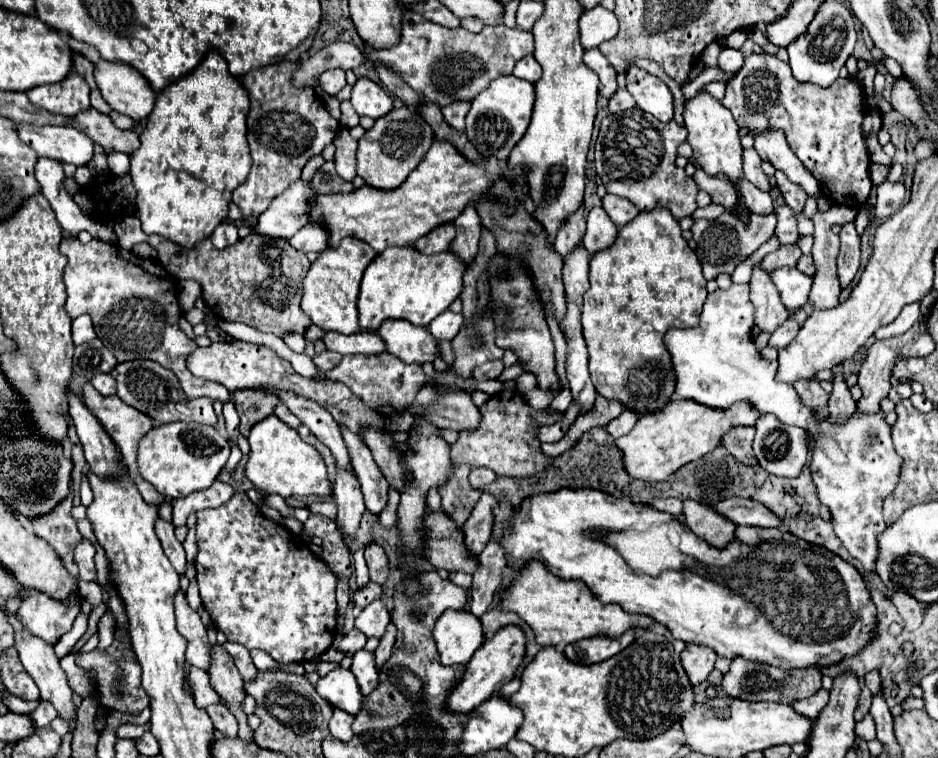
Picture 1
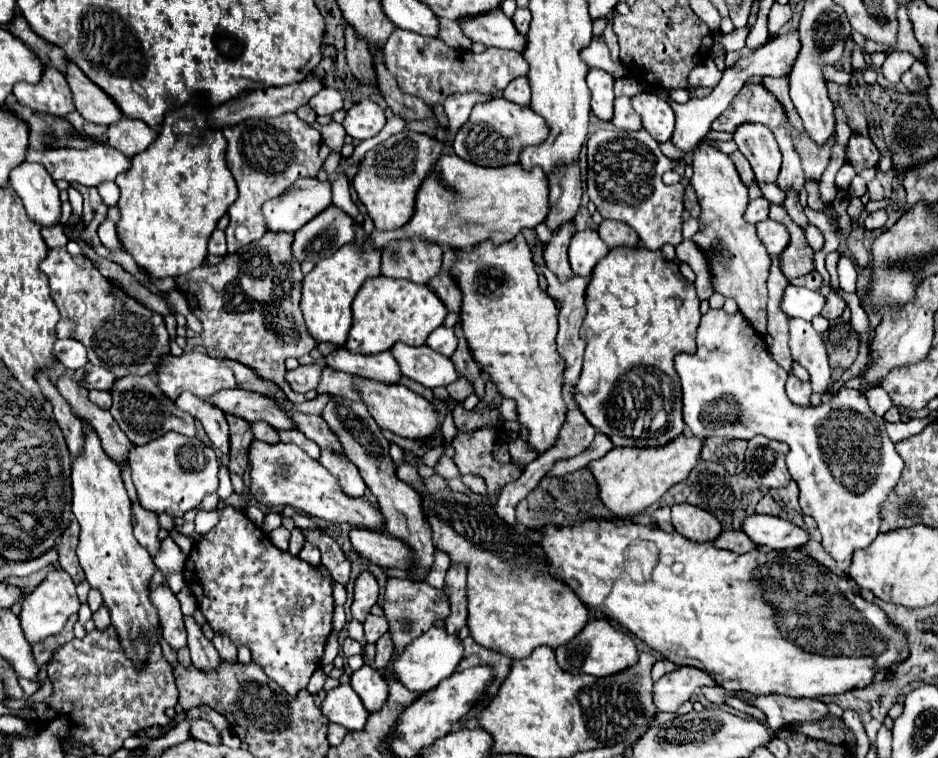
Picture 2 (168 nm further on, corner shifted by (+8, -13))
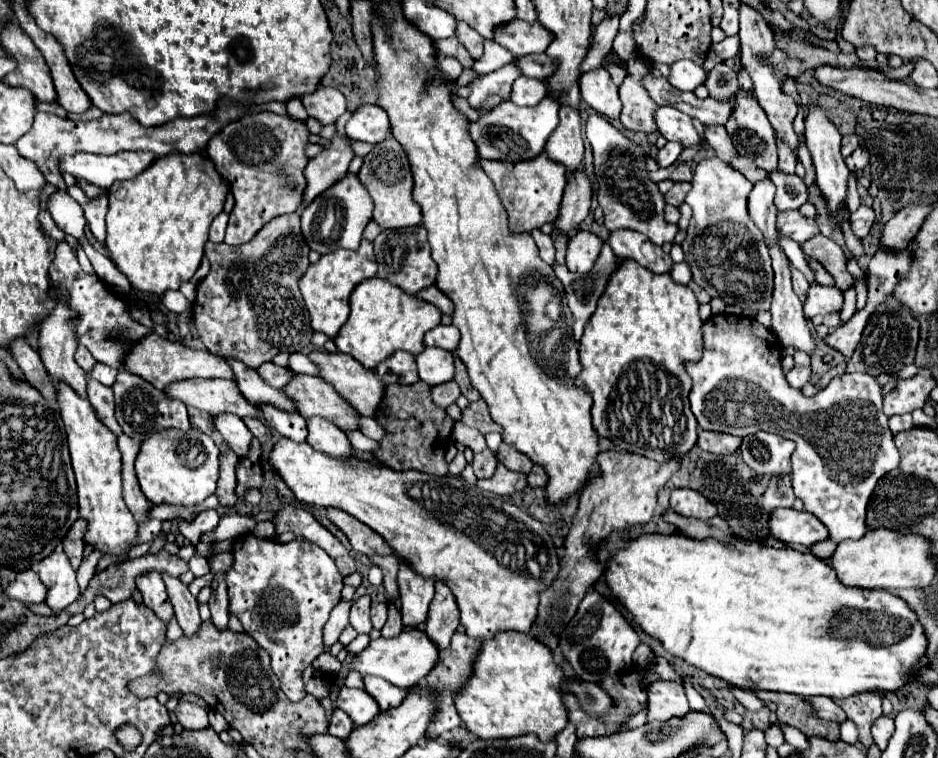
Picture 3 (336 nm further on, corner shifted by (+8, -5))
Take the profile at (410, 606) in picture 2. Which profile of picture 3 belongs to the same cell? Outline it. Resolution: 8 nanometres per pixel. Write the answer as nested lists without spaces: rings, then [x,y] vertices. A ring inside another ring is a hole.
[[[370,555],[368,559],[382,569],[382,573],[384,573],[384,583],[382,583],[382,585],[384,585],[386,593],[388,593],[392,599],[396,599],[396,597],[398,597],[396,575],[398,575],[398,563],[400,563],[400,561],[398,561],[394,555],[386,555],[386,557],[382,557],[382,555]]]

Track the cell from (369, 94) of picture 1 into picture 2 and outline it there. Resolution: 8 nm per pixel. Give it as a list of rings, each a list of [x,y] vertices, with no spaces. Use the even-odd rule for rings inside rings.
[[[362,99],[346,111],[342,125],[350,137],[364,141],[374,137],[386,125],[386,115],[374,101]]]

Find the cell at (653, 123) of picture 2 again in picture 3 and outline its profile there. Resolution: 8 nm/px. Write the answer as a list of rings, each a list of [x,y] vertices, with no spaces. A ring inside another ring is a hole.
[[[658,107],[656,109],[656,123],[658,123],[660,133],[668,141],[678,141],[678,143],[682,143],[684,149],[702,143],[702,137],[694,129],[692,119],[674,107]]]

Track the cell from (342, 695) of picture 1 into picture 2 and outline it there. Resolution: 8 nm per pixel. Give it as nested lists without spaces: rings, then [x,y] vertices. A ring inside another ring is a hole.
[[[338,685],[328,691],[320,709],[328,721],[340,723],[350,731],[360,731],[368,717],[358,693],[354,693],[350,685]]]

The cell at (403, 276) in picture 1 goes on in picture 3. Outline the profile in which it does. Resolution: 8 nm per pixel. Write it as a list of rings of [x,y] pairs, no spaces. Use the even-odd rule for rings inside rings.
[[[378,277],[374,279],[368,279],[368,281],[362,281],[350,295],[350,317],[348,321],[342,325],[342,329],[338,331],[338,337],[334,339],[336,347],[340,353],[348,353],[352,355],[358,363],[362,363],[362,367],[374,371],[376,365],[380,361],[384,361],[386,357],[392,357],[392,353],[396,351],[408,351],[412,355],[420,353],[420,349],[424,349],[424,335],[426,331],[434,329],[438,323],[440,323],[440,309],[436,309],[434,305],[430,303],[424,303],[420,299],[416,299],[414,295],[408,295],[404,293],[402,289],[398,289],[396,285],[388,283],[388,281],[382,281]]]

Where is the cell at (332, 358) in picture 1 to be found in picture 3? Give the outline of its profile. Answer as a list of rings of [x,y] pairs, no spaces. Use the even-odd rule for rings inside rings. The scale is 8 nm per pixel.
[[[274,363],[260,365],[256,373],[260,373],[260,377],[264,377],[264,381],[268,381],[268,385],[272,385],[274,389],[282,389],[292,379],[292,373],[288,367],[276,367]]]

